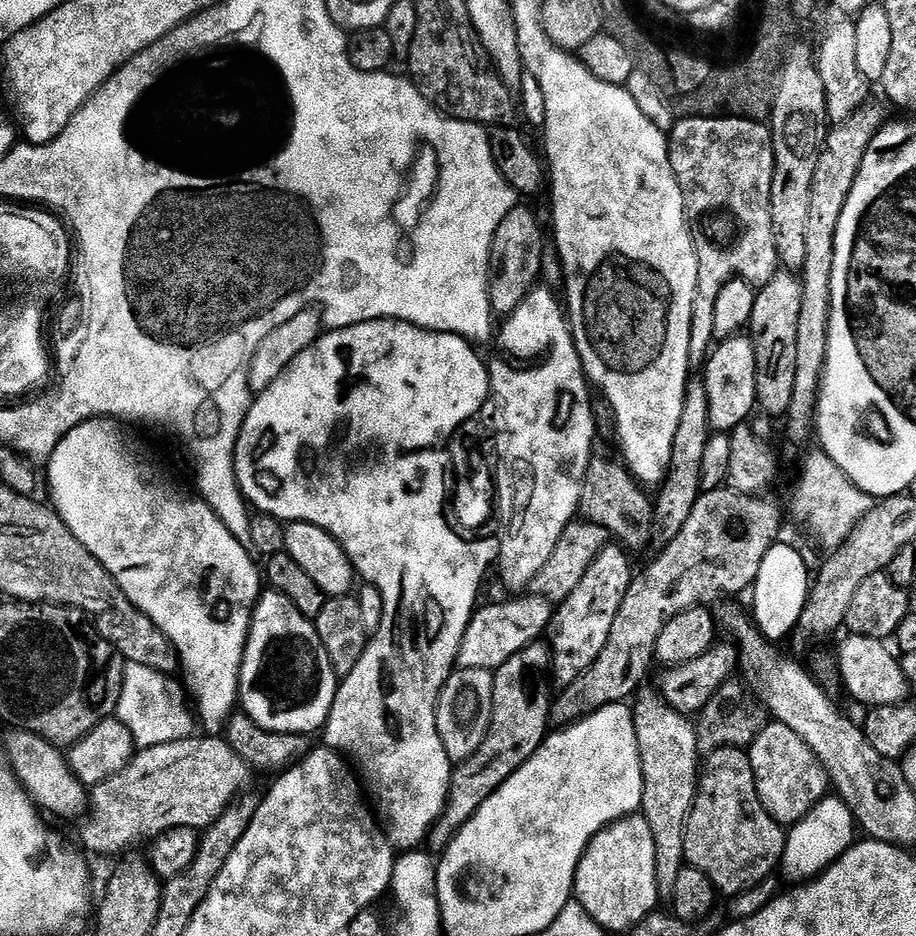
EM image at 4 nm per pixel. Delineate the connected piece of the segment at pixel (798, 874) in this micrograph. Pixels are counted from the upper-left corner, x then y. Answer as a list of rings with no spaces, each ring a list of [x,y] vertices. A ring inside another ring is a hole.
[[[829,794],[819,800],[810,811],[803,813],[800,820],[793,828],[787,829],[788,841],[782,861],[785,868],[796,882],[804,882],[809,878],[815,878],[830,867],[835,860],[840,858],[848,848],[857,843],[858,816],[844,800],[839,800],[835,794]]]

